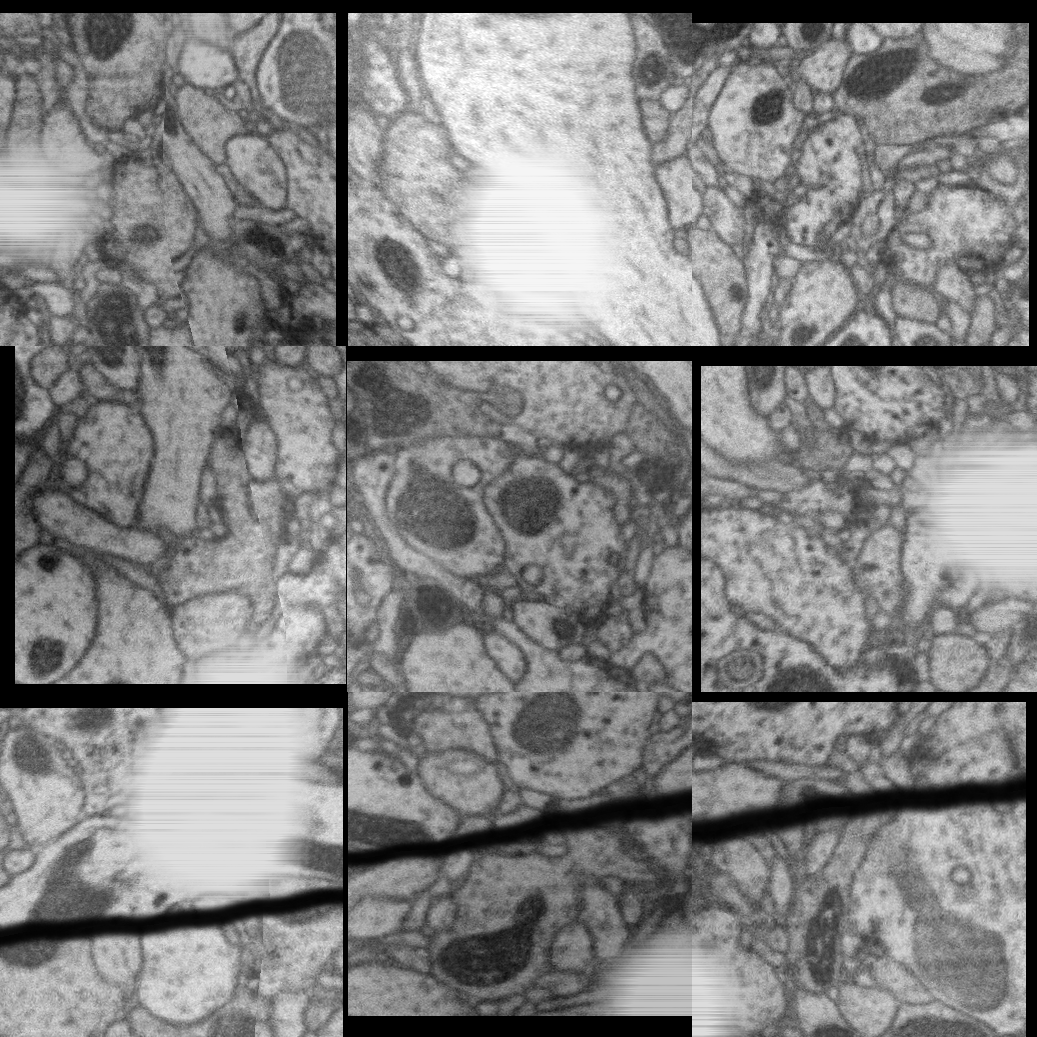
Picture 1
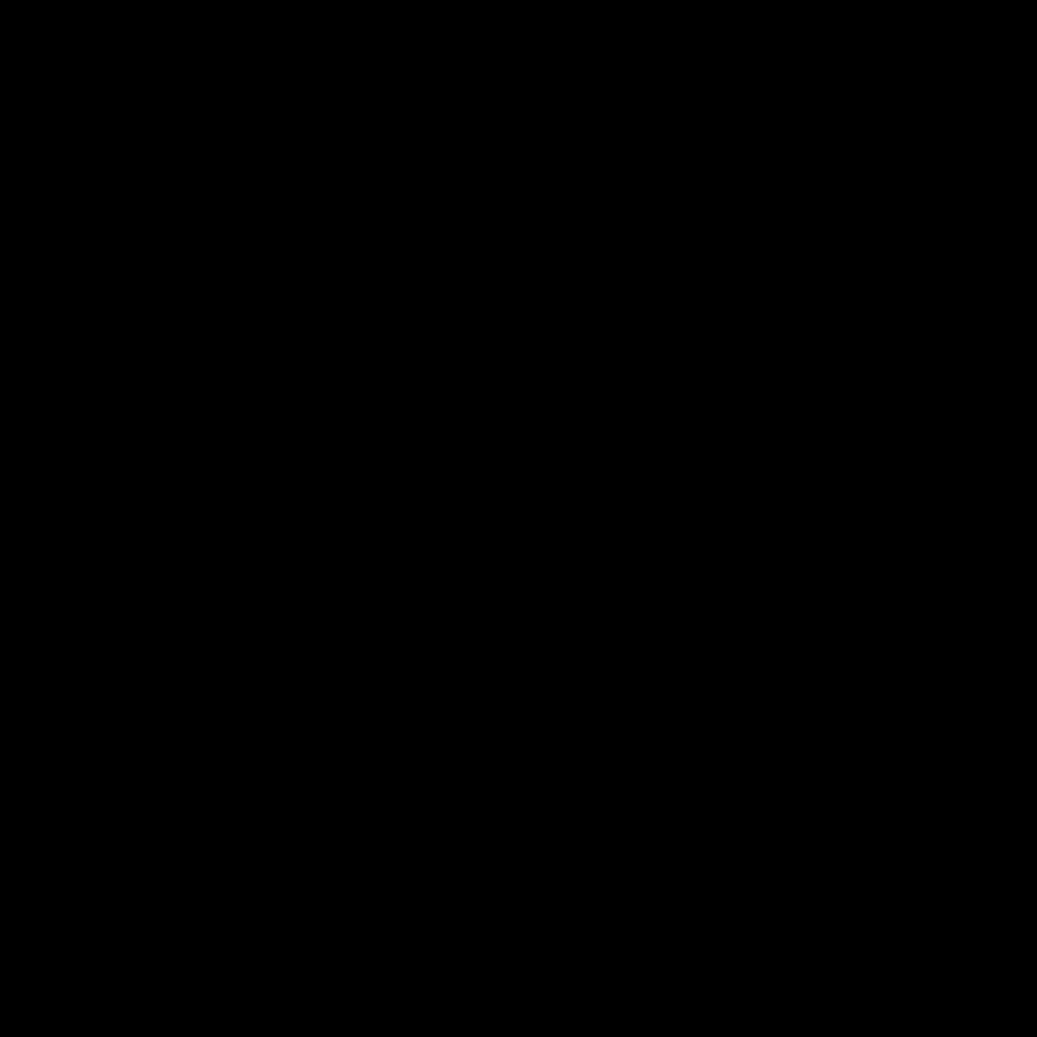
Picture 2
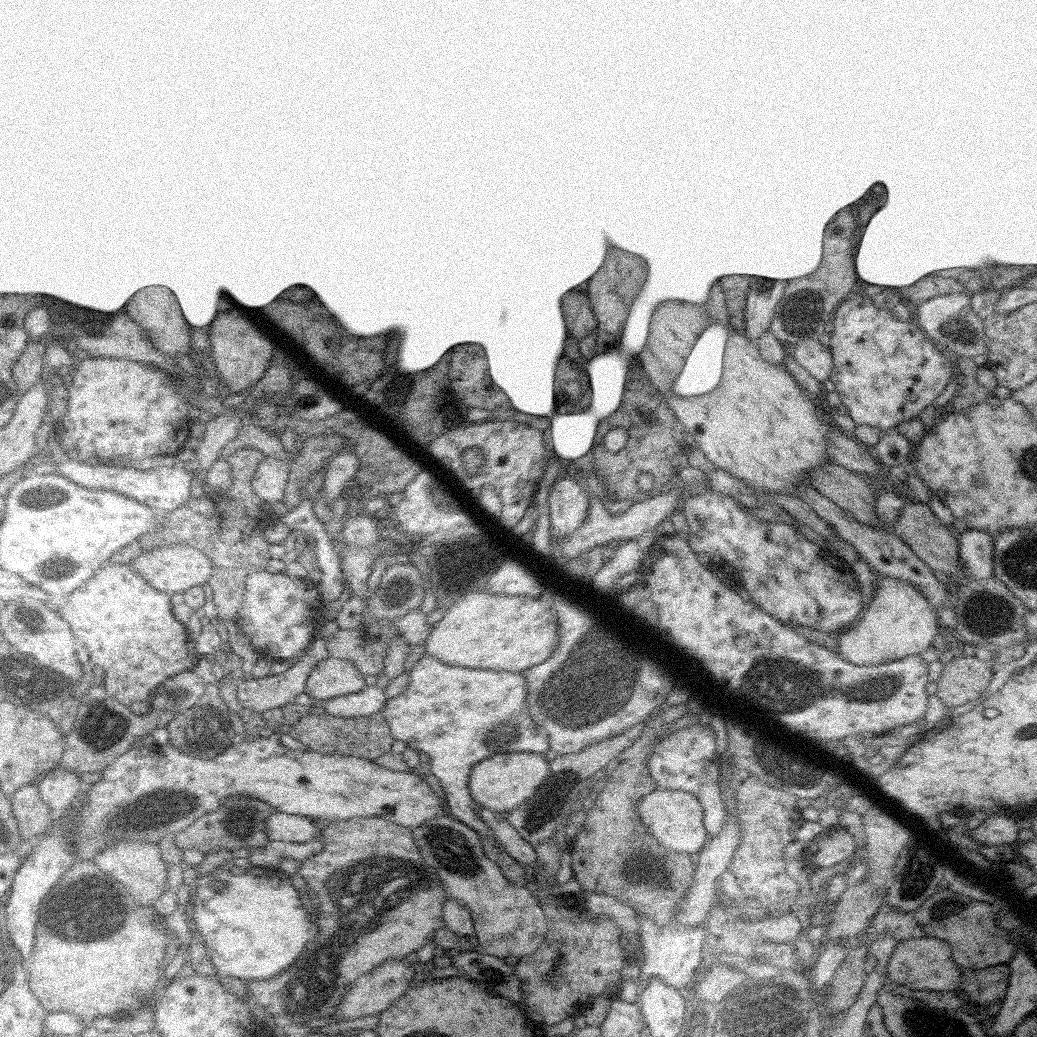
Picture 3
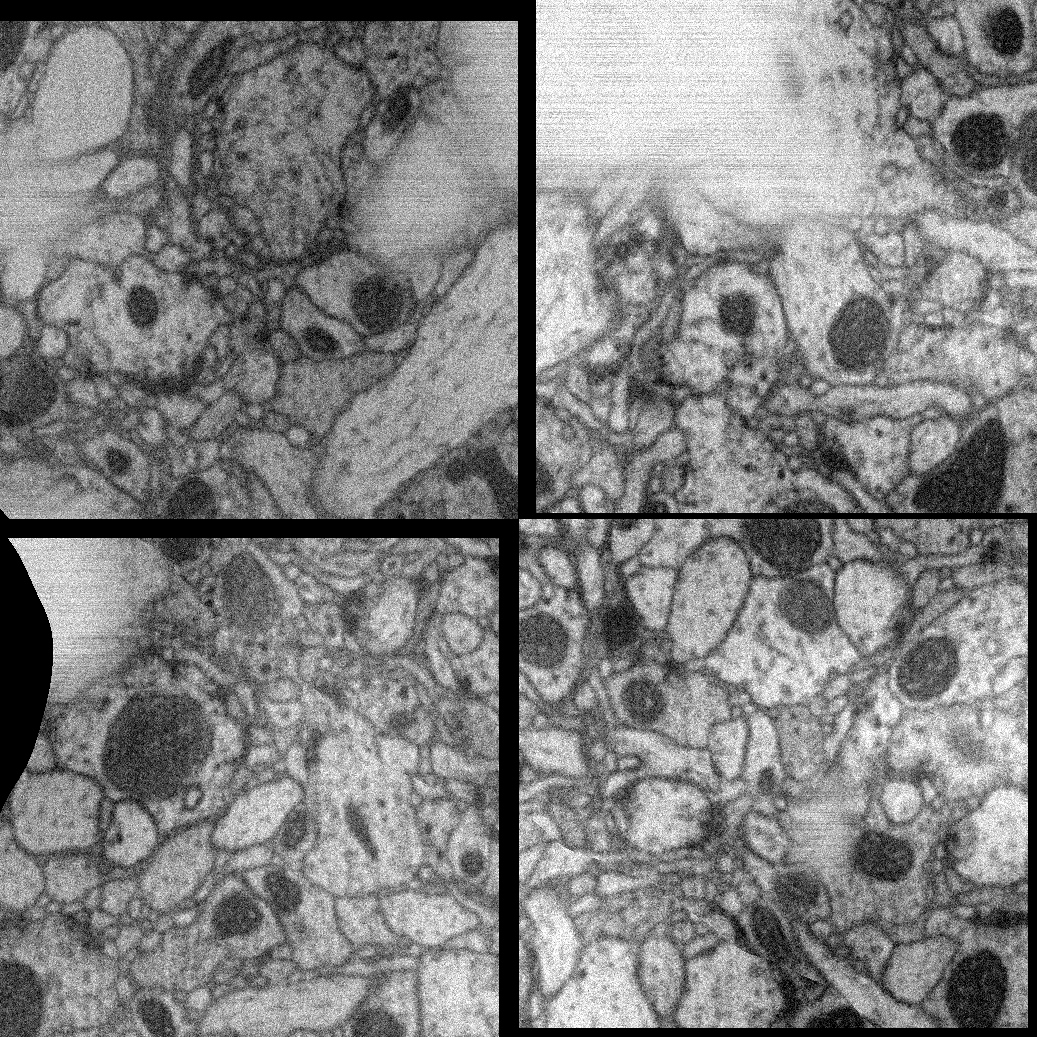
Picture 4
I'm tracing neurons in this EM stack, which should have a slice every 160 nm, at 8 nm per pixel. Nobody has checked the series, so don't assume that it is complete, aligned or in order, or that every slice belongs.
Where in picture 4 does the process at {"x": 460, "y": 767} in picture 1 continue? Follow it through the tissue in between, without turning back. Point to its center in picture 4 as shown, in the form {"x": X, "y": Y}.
{"x": 874, "y": 605}

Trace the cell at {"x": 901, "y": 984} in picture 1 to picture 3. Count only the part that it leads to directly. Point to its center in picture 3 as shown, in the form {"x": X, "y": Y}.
{"x": 972, "y": 927}

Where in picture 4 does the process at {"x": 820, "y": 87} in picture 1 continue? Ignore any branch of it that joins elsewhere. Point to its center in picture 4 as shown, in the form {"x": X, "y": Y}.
{"x": 108, "y": 240}

